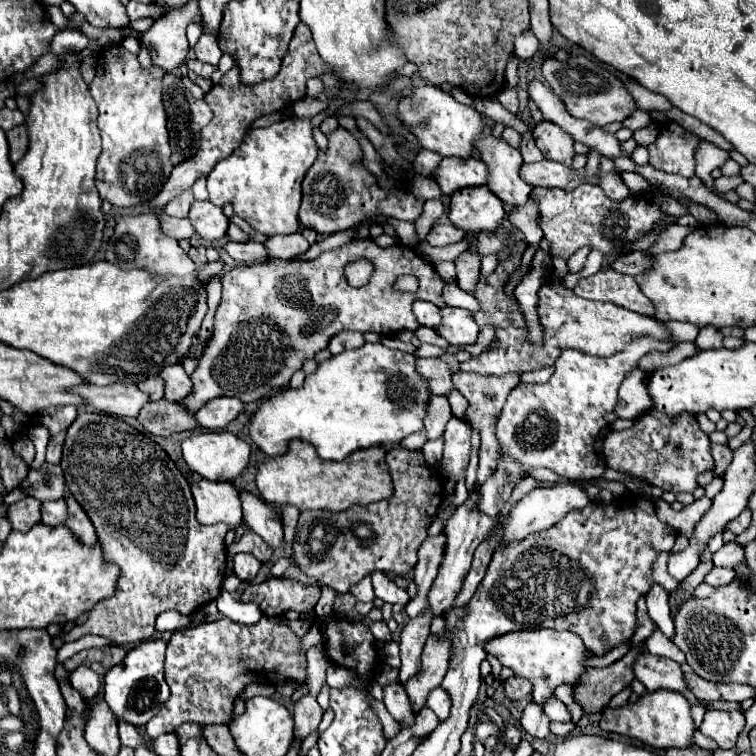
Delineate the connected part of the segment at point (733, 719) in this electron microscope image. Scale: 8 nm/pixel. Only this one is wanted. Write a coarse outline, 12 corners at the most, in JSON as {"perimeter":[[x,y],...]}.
{"perimeter":[[707,710],[699,730],[727,750],[745,726],[739,710]]}

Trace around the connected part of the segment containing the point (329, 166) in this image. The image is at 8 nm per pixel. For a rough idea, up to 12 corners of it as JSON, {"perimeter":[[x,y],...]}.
{"perimeter":[[343,128],[303,180],[299,222],[323,236],[423,200],[379,188]]}

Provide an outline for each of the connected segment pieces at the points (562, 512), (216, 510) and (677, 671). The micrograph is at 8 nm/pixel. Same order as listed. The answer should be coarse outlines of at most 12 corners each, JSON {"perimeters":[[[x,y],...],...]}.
{"perimeters":[[[577,484],[535,488],[503,520],[503,544],[591,504]],[[201,480],[191,486],[201,524],[243,522],[233,484]],[[645,652],[635,676],[649,692],[671,690],[689,704],[693,692],[681,666]]]}

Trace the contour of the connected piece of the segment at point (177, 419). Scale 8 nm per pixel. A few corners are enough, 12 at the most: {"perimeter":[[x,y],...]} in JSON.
{"perimeter":[[165,398],[137,420],[155,436],[201,428],[193,412]]}

